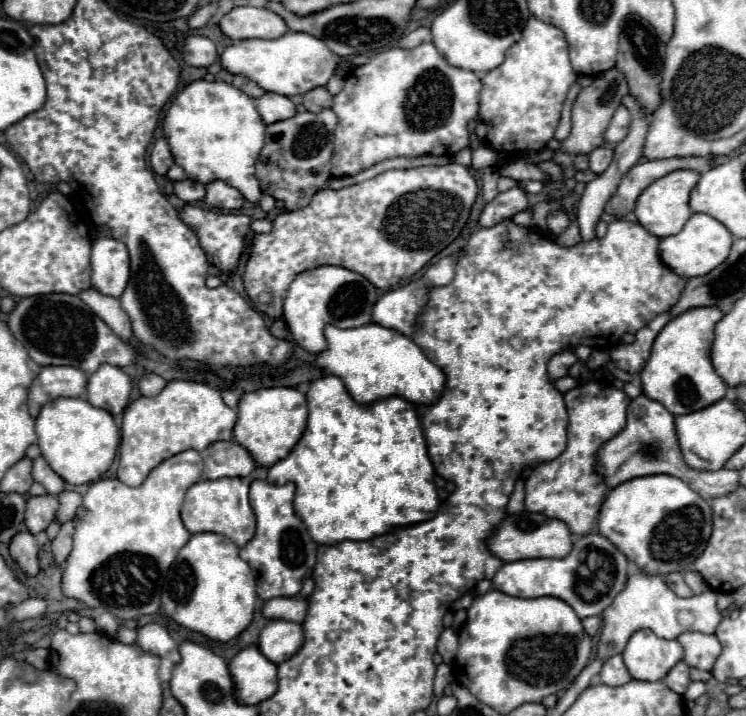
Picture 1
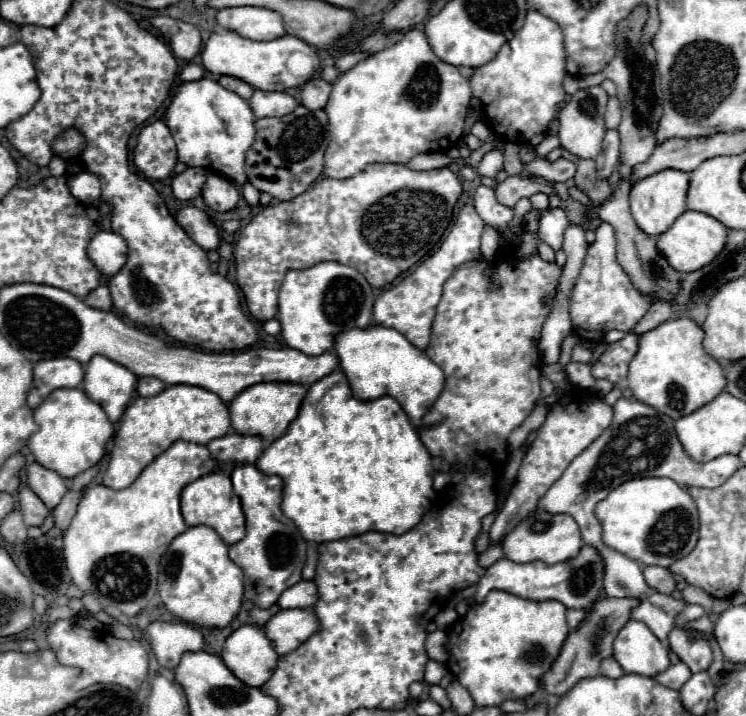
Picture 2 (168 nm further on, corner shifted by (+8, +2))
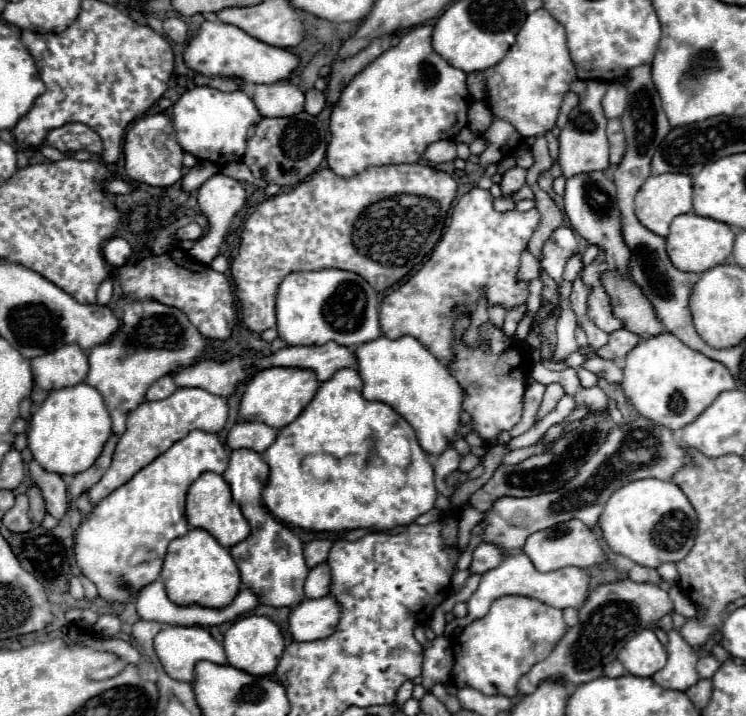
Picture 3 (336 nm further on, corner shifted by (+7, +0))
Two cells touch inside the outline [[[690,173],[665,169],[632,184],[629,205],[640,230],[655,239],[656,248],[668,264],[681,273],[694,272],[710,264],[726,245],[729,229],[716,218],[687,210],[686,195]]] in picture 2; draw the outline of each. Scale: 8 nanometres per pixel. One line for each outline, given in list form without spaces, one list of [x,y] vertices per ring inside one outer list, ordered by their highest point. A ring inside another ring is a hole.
[[[665,169],[652,176],[644,177],[632,184],[629,205],[632,218],[640,230],[655,239],[671,228],[672,224],[687,209],[686,195],[689,188],[690,173],[683,170]]]
[[[685,210],[684,213],[668,228],[655,238],[656,248],[666,258],[668,264],[681,273],[694,272],[710,264],[726,245],[729,229],[716,218],[697,212]]]

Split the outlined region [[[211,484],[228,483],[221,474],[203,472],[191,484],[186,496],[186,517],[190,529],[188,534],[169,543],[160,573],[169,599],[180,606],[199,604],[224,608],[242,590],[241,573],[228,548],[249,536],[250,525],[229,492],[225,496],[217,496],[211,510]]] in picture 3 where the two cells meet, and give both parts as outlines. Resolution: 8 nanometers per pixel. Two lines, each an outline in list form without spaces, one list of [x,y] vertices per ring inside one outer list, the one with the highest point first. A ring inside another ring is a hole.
[[[203,472],[189,488],[186,496],[186,517],[190,528],[201,528],[212,534],[213,538],[220,542],[225,548],[232,548],[237,543],[245,540],[250,533],[250,525],[244,514],[241,513],[240,506],[231,498],[227,492],[225,496],[215,498],[215,506],[211,510],[211,484],[228,484],[223,475],[215,472]]]
[[[190,528],[188,534],[169,543],[160,580],[165,583],[169,599],[180,606],[199,604],[224,608],[242,590],[241,573],[228,548],[221,546],[212,534],[201,528]]]

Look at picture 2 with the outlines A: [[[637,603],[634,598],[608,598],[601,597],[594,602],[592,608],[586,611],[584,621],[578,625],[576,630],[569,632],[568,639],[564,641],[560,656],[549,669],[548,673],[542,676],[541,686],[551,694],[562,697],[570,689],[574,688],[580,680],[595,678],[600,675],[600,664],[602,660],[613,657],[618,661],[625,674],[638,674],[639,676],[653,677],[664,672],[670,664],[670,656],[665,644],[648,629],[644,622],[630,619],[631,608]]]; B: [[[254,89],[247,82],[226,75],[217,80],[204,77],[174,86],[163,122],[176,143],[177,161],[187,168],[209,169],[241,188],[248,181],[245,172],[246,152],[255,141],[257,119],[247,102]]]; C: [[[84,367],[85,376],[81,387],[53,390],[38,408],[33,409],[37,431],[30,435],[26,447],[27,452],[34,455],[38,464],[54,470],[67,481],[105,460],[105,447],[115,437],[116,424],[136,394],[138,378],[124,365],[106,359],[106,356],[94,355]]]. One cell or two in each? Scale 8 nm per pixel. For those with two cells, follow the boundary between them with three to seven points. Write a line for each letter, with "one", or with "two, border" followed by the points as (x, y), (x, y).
A: two, border (630, 620), (615, 635), (612, 644), (613, 656)
B: two, border (216, 80), (231, 89), (246, 101)
C: two, border (81, 387), (99, 405), (115, 424)

